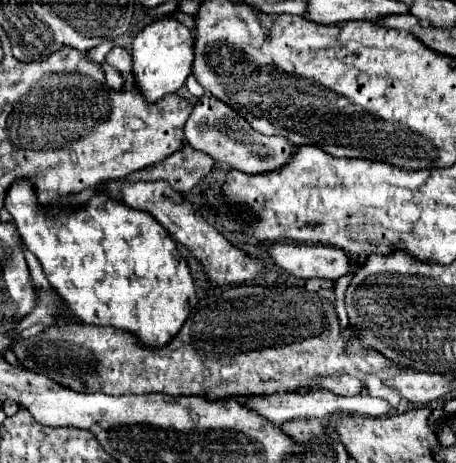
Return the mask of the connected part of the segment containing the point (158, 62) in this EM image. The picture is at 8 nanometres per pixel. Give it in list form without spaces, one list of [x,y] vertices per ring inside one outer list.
[[[162,16],[152,24],[144,26],[132,40],[132,70],[136,86],[148,102],[156,102],[166,94],[176,92],[184,86],[192,72],[194,62],[194,36],[192,32],[172,16]]]

